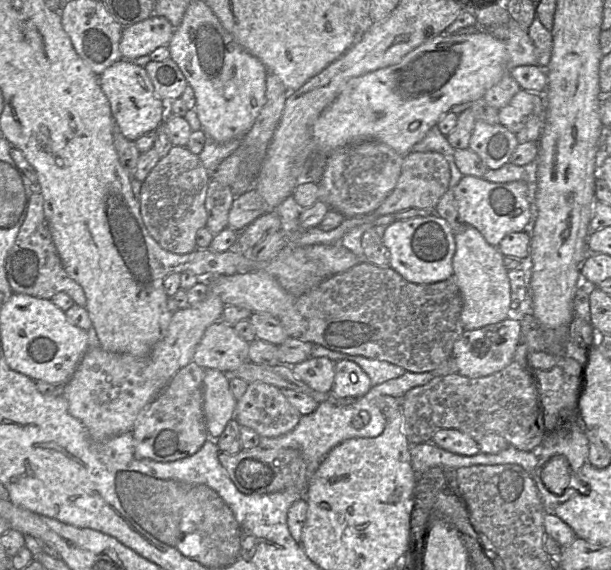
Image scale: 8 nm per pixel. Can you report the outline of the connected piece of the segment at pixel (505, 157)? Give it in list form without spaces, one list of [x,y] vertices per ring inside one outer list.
[[[476,120],[468,149],[475,152],[488,169],[495,170],[509,162],[518,144],[516,134],[500,123]]]

